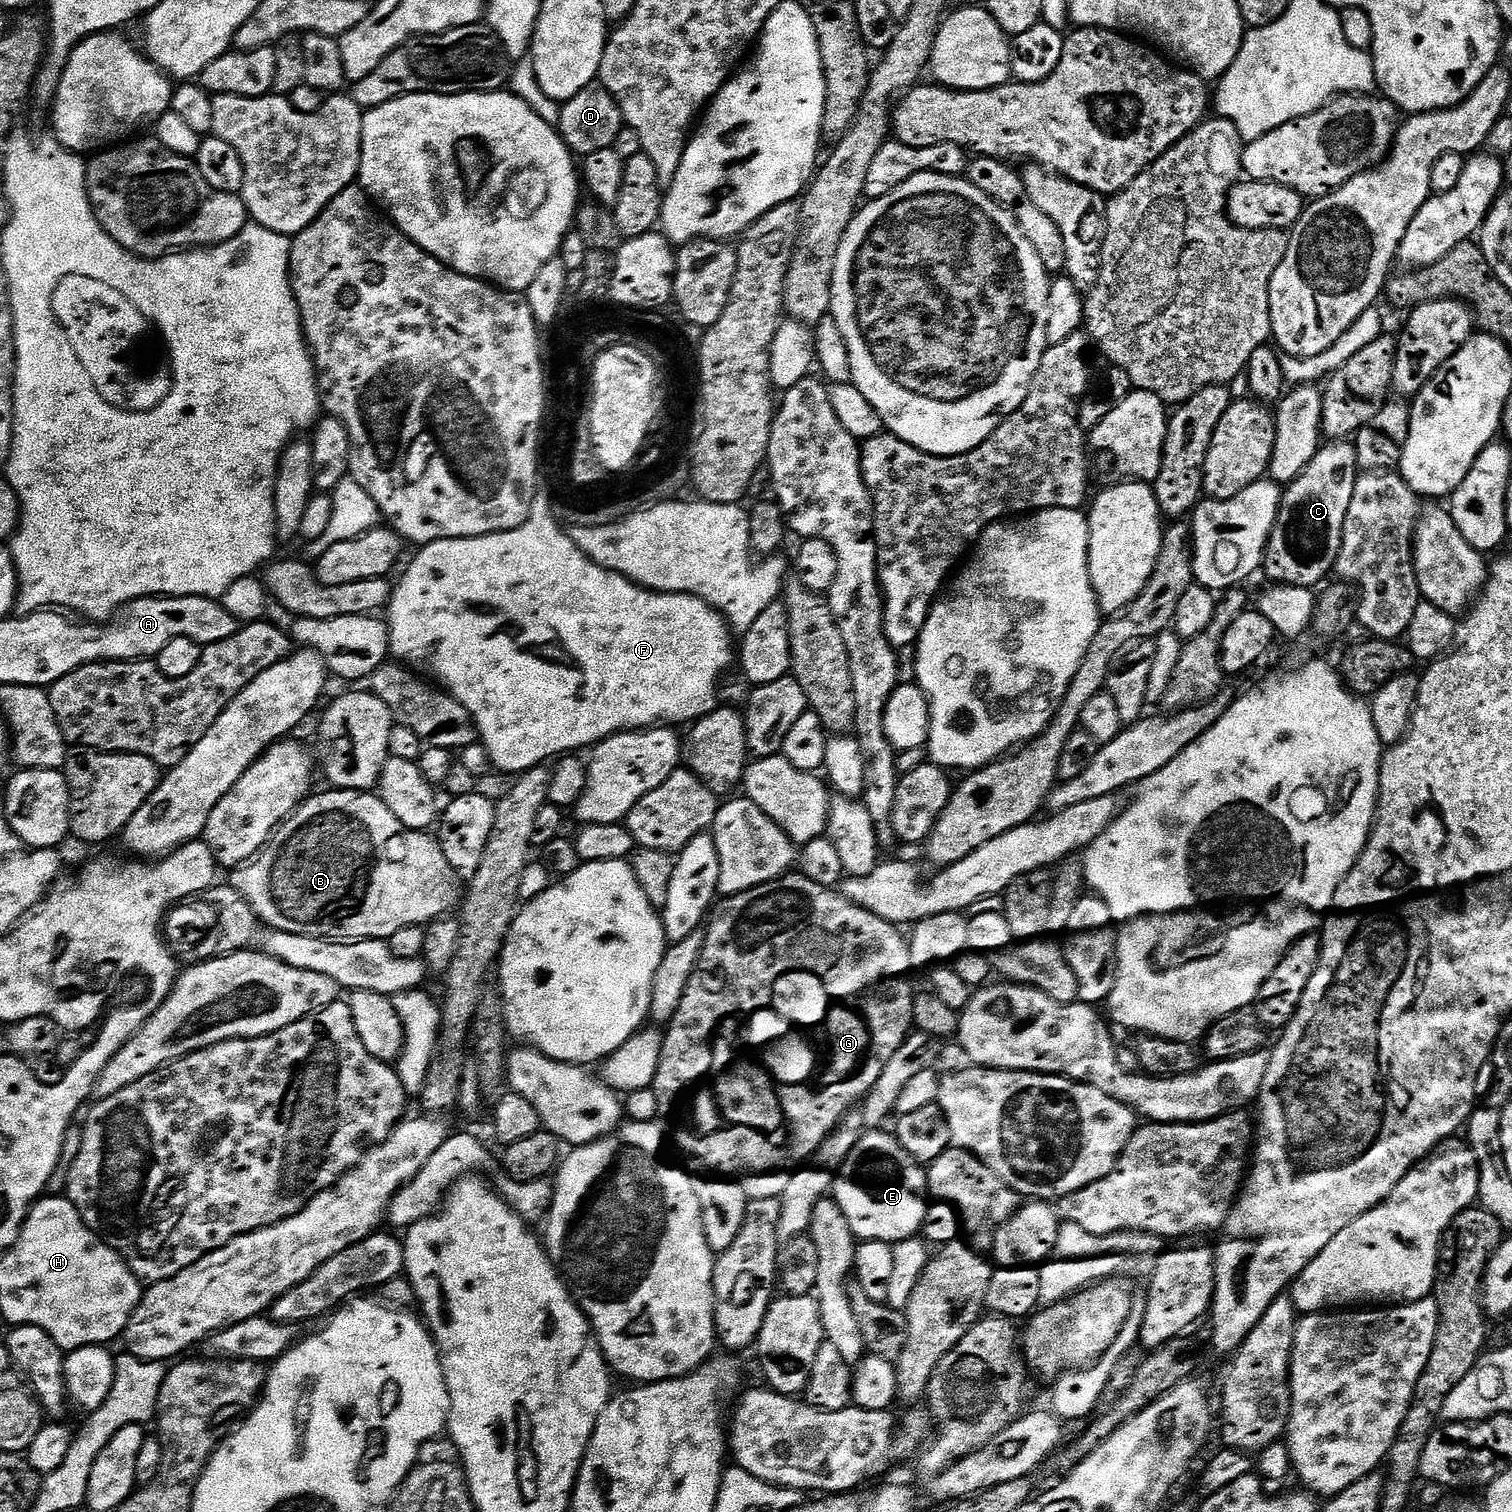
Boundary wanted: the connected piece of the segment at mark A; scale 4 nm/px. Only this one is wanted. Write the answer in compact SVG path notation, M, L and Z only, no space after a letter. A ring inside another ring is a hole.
M150 596L121 609L128 616L128 660L154 658L174 638L190 638L202 646L222 642L242 627L241 621L224 608L219 599L210 596Z

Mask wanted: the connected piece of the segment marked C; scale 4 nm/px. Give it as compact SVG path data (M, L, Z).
M1328 442L1314 454L1310 466L1306 466L1304 473L1283 489L1280 497L1280 513L1268 539L1268 548L1264 552L1262 565L1263 575L1268 575L1269 581L1300 584L1304 588L1312 588L1327 572L1333 571L1335 558L1340 553L1346 510L1350 510L1350 498L1354 498L1356 477L1361 471L1355 443Z

